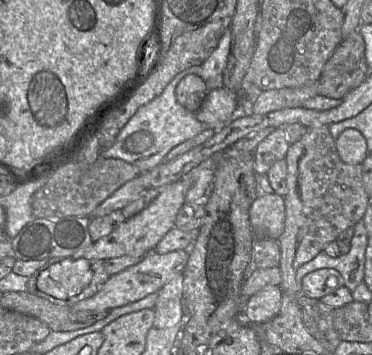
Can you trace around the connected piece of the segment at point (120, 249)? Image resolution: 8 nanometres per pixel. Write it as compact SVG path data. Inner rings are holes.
M185 178L173 182L162 189L160 194L142 211L131 218L126 219L110 234L93 242L90 246L81 249L66 258L85 258L88 260L107 260L122 256L132 256L143 258L150 252L154 252L155 247L175 225L178 211L185 203L185 196L189 189L189 182Z

